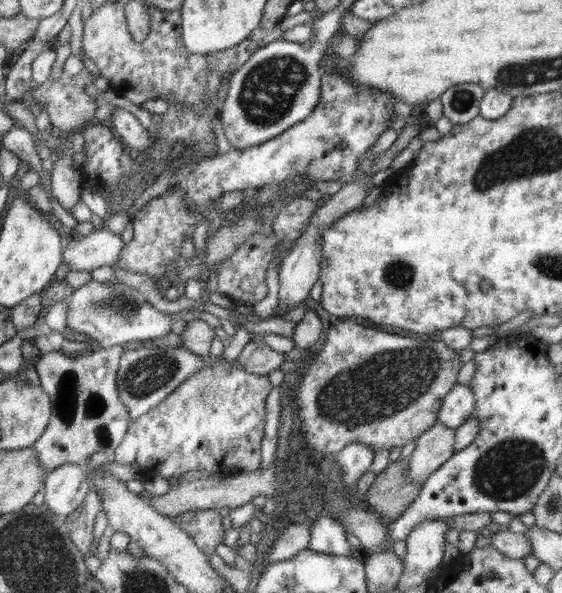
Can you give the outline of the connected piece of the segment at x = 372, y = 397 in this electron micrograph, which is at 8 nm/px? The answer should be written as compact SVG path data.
M355 319L344 320L331 327L323 349L301 376L296 398L299 410L301 432L311 449L324 455L337 455L350 443L364 443L374 449L403 447L409 441L416 441L438 422L438 415L444 397L458 383L461 367L460 353L435 339L411 339L401 332L367 326Z

